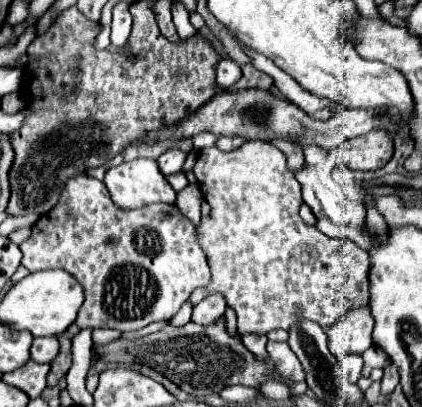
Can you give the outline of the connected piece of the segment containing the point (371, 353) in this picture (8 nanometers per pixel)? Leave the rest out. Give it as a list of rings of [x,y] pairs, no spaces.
[[[372,345],[369,349],[367,349],[362,354],[362,358],[364,364],[370,366],[373,369],[383,369],[389,363],[387,354],[376,345]]]

